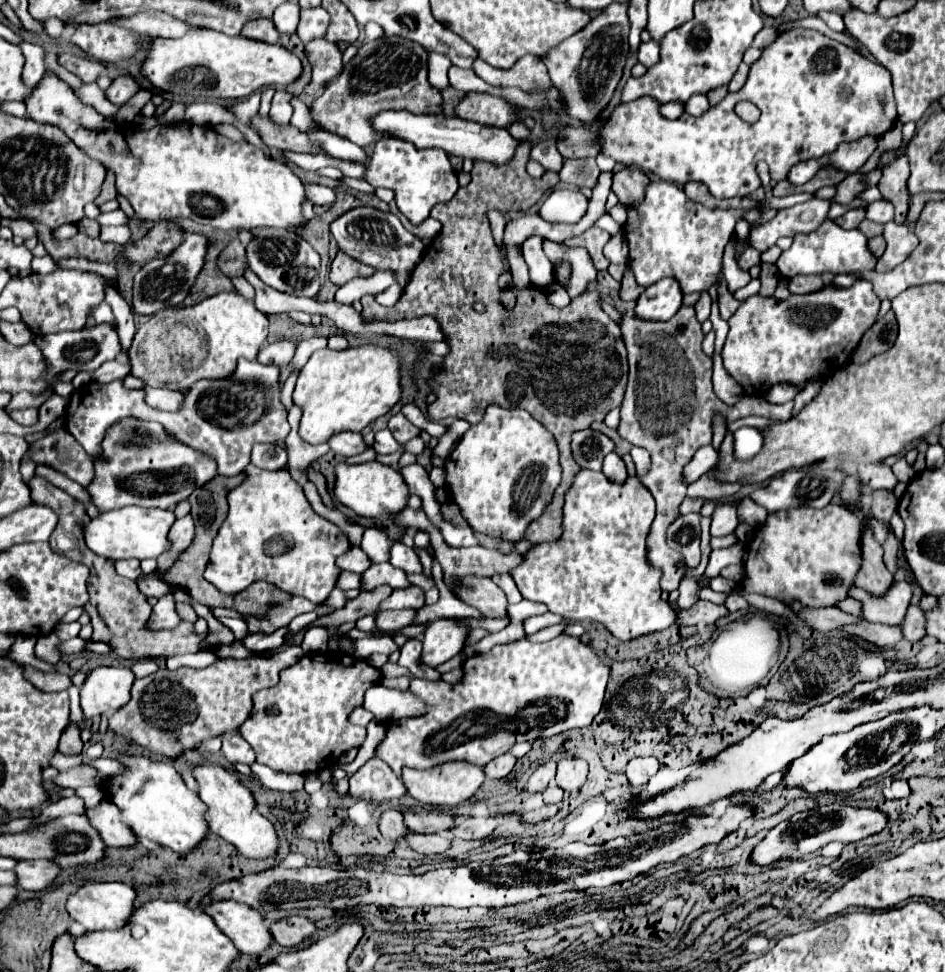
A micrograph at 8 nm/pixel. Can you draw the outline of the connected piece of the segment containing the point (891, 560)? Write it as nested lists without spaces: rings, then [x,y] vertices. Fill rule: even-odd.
[[[889,529],[889,537],[887,537],[887,539],[885,539],[885,543],[883,543],[883,549],[885,549],[883,561],[885,561],[887,569],[889,569],[891,573],[895,573],[895,569],[897,569],[895,559],[897,559],[897,551],[899,551],[899,541],[895,539],[895,535],[893,535],[893,531],[891,531],[891,529]]]

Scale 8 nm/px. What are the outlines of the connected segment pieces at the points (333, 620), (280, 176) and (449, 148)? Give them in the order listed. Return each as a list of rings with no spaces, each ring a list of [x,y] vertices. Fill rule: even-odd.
[[[388,585],[377,587],[372,591],[363,591],[355,599],[347,601],[347,605],[343,609],[337,609],[327,617],[319,617],[313,625],[335,625],[335,627],[339,627],[341,623],[347,623],[347,621],[355,623],[357,619],[361,619],[365,615],[375,615],[375,611],[379,609],[381,602],[389,597],[392,591],[393,589]]]
[[[53,73],[43,75],[25,105],[29,119],[57,125],[89,157],[97,157],[111,169],[117,177],[117,191],[127,197],[135,213],[143,219],[163,221],[187,217],[221,231],[307,225],[301,211],[305,201],[301,179],[283,161],[247,141],[221,137],[205,125],[157,125],[154,116],[137,118],[136,130],[141,133],[115,131],[117,125],[109,117],[79,103],[71,87]]]
[[[381,111],[375,117],[371,117],[371,127],[379,133],[385,133],[387,137],[395,137],[395,139],[403,139],[413,143],[417,149],[443,149],[447,153],[453,153],[457,157],[463,159],[481,159],[481,161],[489,161],[493,165],[497,163],[507,163],[513,153],[515,147],[519,145],[517,139],[513,139],[509,135],[507,129],[501,127],[485,127],[473,121],[465,121],[459,117],[445,117],[445,115],[415,115],[411,111]]]

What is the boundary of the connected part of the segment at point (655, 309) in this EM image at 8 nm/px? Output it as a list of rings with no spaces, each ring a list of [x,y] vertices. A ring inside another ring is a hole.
[[[661,279],[657,285],[651,285],[637,299],[637,315],[641,319],[671,319],[683,301],[681,287],[675,279]]]

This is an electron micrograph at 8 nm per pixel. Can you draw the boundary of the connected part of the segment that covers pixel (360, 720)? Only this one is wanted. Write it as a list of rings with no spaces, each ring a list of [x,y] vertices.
[[[357,707],[355,711],[353,711],[353,715],[351,715],[351,723],[357,723],[357,725],[361,725],[361,727],[367,727],[367,723],[373,719],[373,713],[369,713],[369,711],[365,711],[363,707]]]

